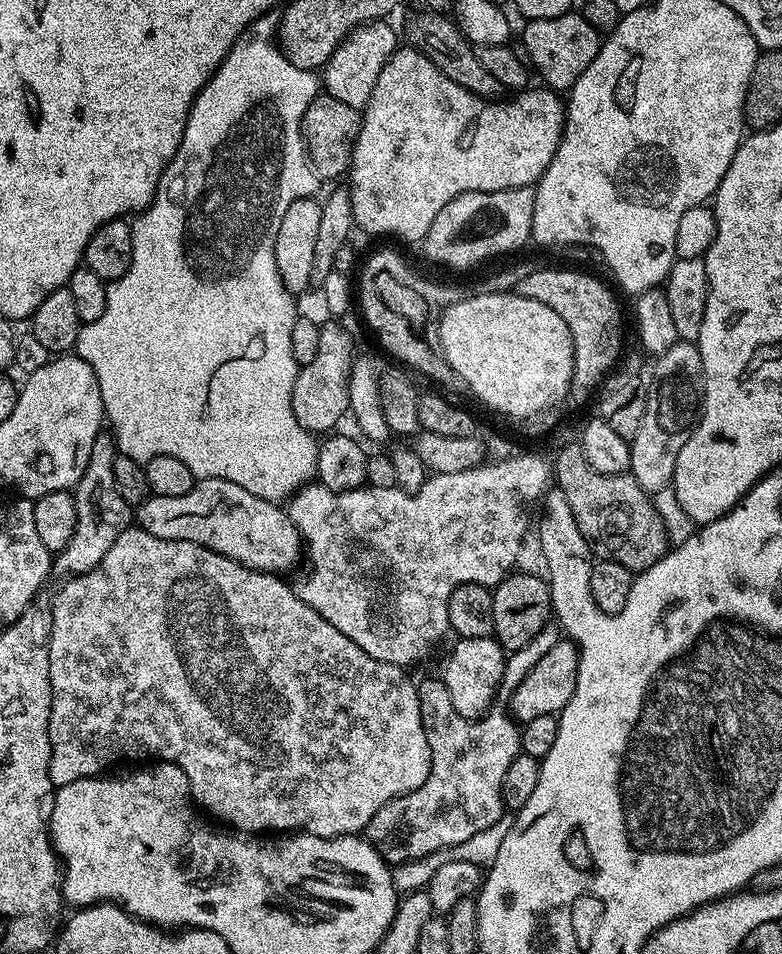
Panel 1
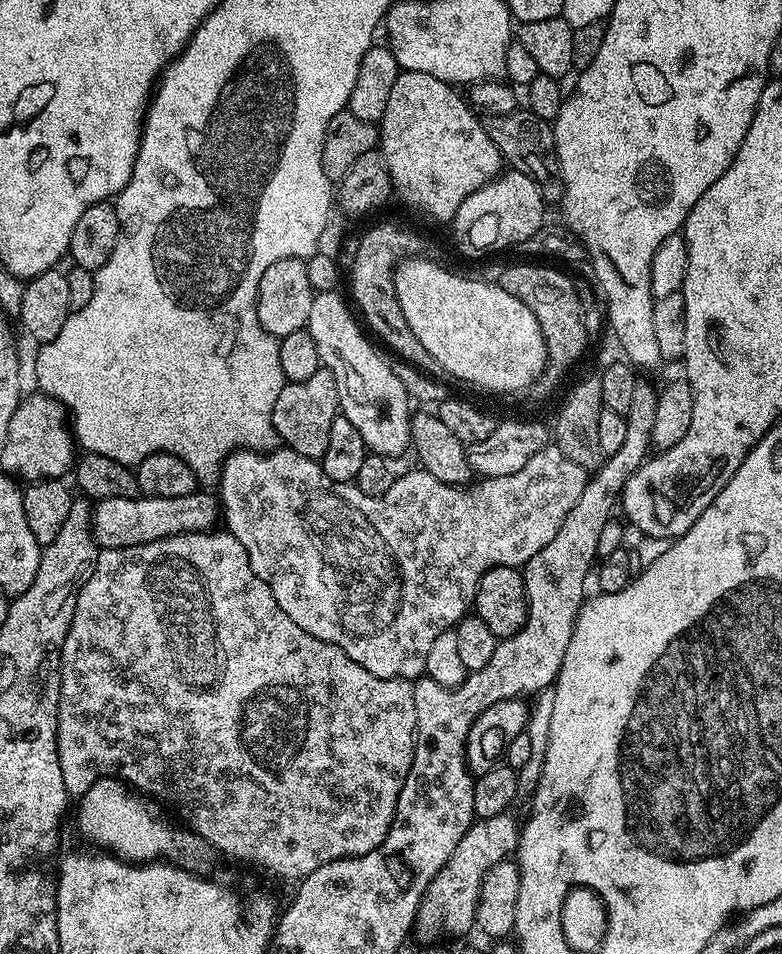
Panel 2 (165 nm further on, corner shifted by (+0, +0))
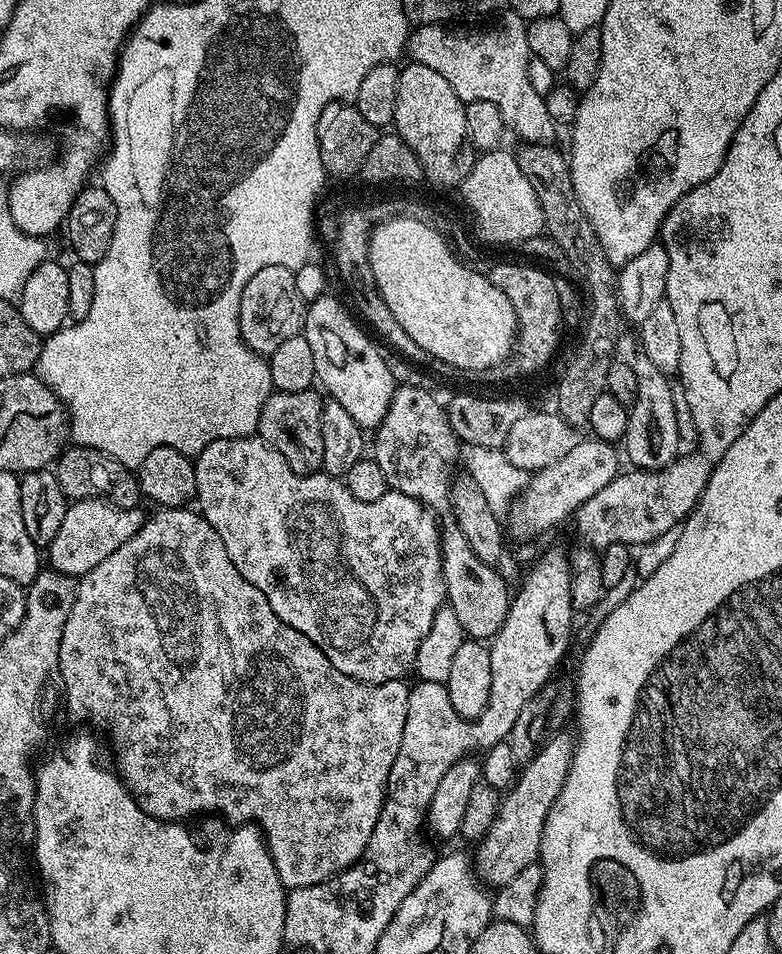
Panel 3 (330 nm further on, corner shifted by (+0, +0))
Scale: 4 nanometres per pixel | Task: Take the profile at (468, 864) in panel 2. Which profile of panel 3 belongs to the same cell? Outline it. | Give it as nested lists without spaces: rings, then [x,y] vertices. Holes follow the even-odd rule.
[[[556,732],[553,736],[551,733],[536,749],[535,756],[517,775],[516,783],[503,793],[494,826],[490,826],[483,840],[475,845],[476,874],[489,889],[498,890],[506,886],[506,882],[518,878],[526,866],[539,861],[542,830],[546,826],[550,806],[554,806],[572,765],[574,736],[569,732]]]

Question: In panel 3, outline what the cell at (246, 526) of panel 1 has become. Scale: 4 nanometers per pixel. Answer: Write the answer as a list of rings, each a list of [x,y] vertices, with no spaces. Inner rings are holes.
[[[77,500],[69,503],[66,510],[66,518],[62,518],[62,526],[58,530],[58,534],[54,534],[54,542],[46,545],[46,560],[50,563],[51,571],[61,572],[73,578],[84,576],[90,570],[94,570],[94,566],[98,566],[98,562],[102,562],[102,558],[110,558],[110,554],[114,554],[114,550],[118,550],[118,546],[122,546],[122,542],[126,542],[130,538],[134,538],[134,534],[138,534],[138,530],[145,522],[145,513],[140,513],[139,507],[119,508],[114,506],[108,500]]]

